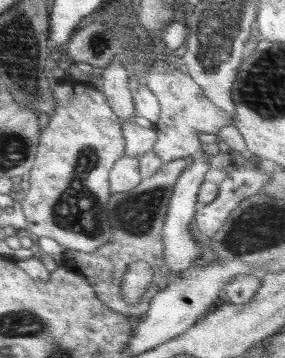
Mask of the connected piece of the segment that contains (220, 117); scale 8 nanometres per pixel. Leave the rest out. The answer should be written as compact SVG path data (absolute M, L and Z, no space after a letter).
M157 58L156 68L152 68L148 72L144 86L154 93L160 106L160 117L153 124L157 141L152 150L164 163L198 155L201 152L202 145L202 142L198 139L198 133L205 132L219 135L220 130L226 130L231 125L231 120L226 116L226 112L210 102L198 83L169 61Z

